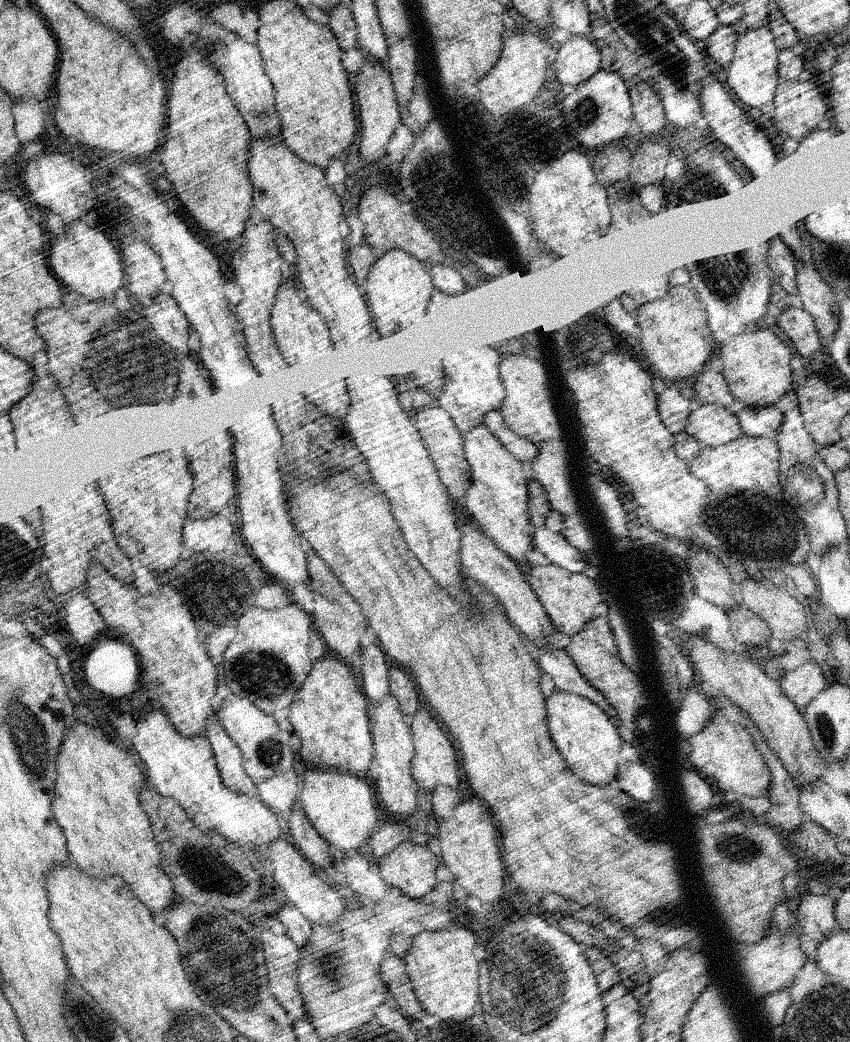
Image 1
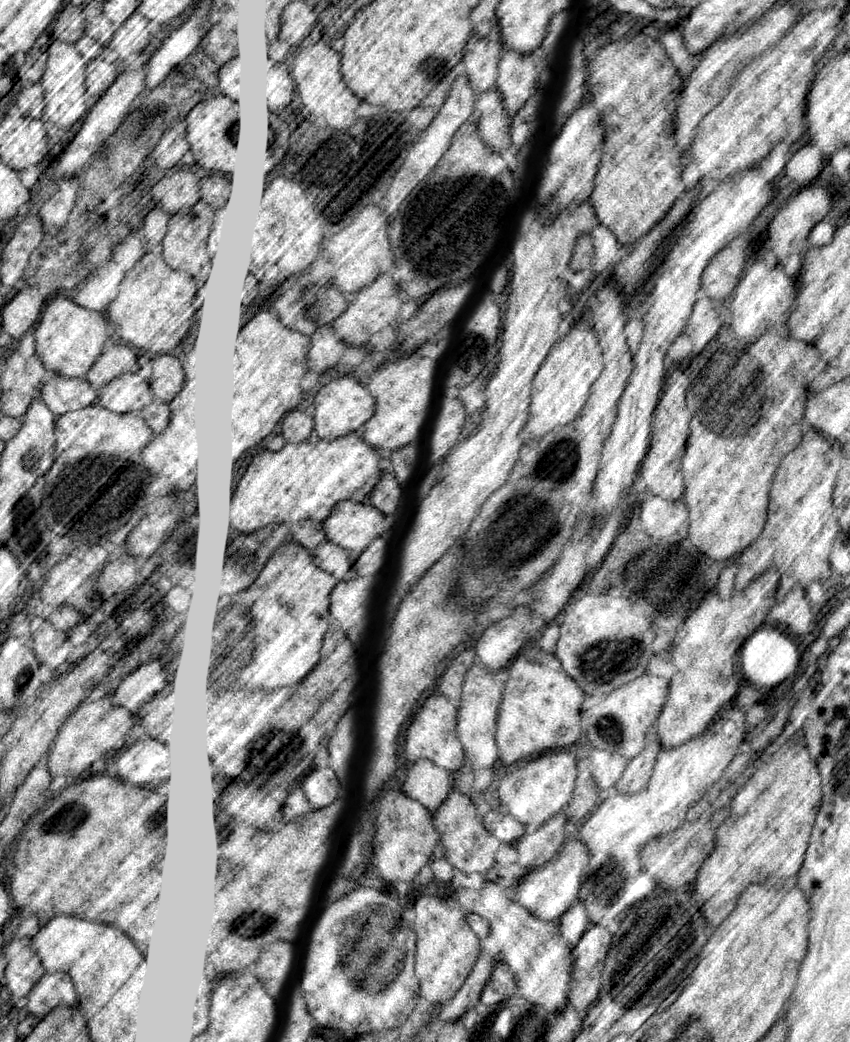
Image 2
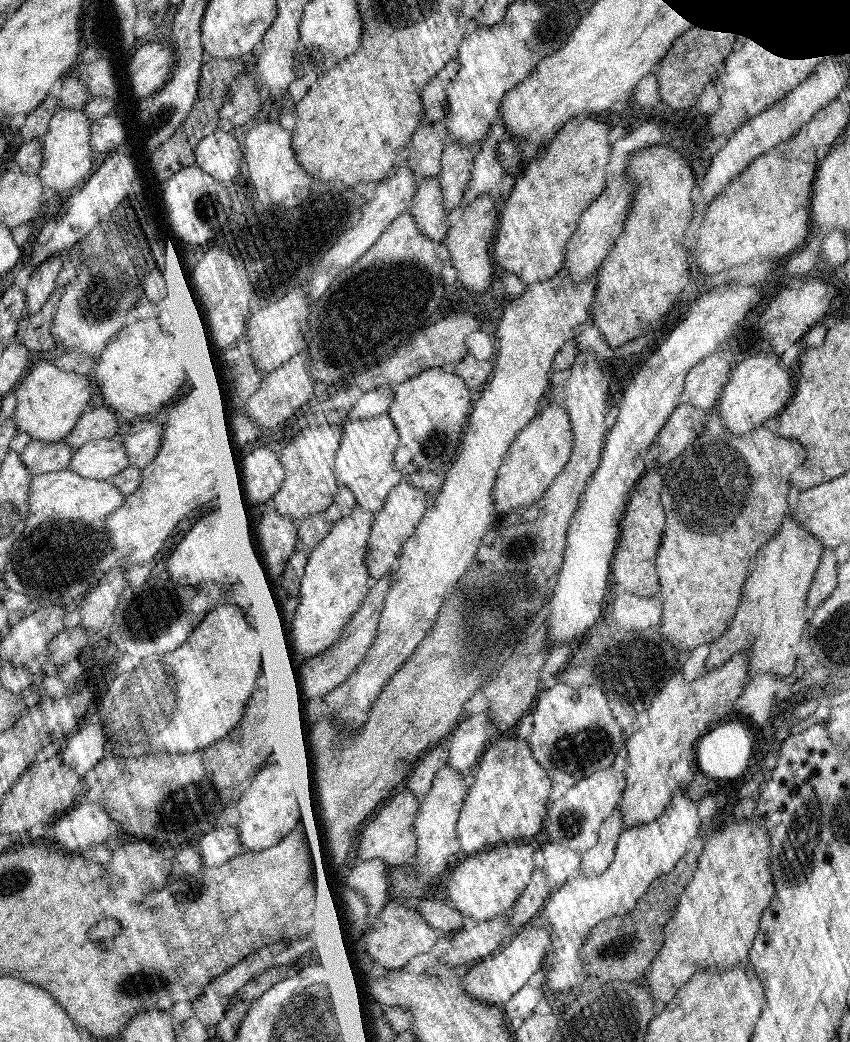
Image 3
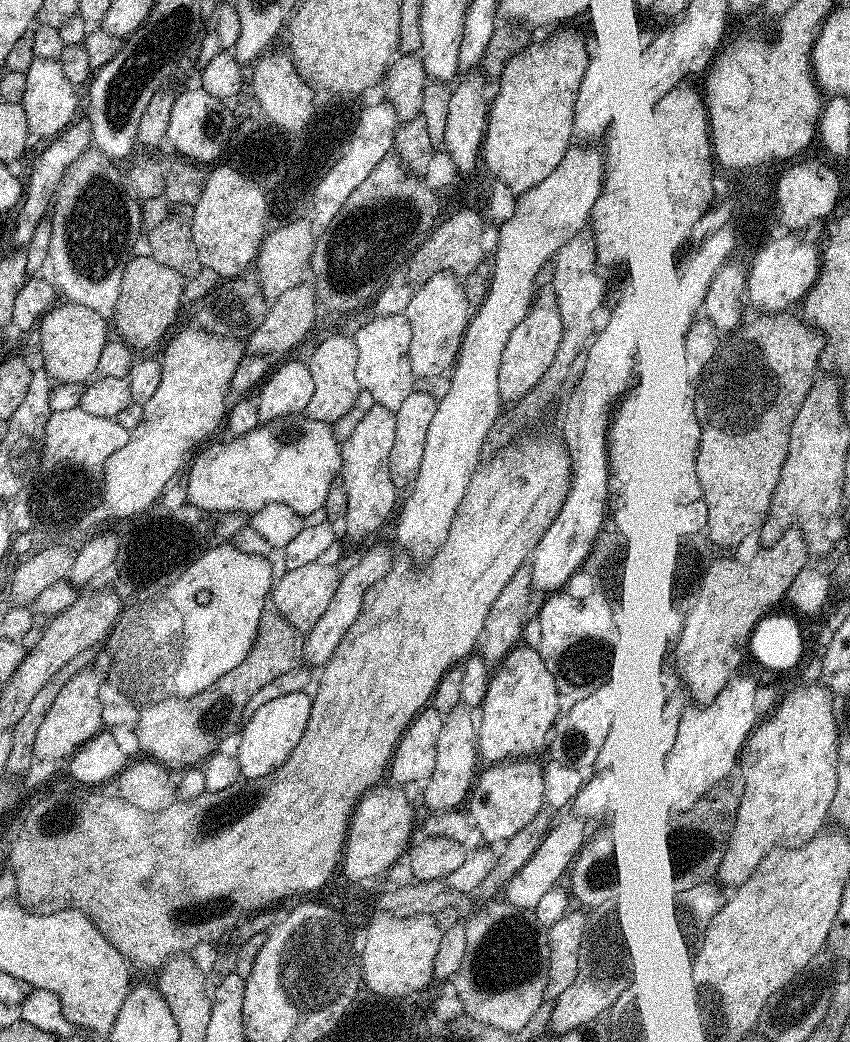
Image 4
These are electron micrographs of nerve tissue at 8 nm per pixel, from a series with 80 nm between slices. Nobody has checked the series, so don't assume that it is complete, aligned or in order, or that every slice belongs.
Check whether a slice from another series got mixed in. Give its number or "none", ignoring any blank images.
none

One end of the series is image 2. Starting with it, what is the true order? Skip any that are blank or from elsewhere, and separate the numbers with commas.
2, 3, 1, 4

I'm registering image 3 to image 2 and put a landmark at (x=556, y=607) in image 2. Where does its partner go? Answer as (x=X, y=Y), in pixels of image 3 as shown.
(x=530, y=698)

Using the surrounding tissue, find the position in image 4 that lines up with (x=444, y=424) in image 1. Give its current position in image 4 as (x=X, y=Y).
(x=409, y=413)

